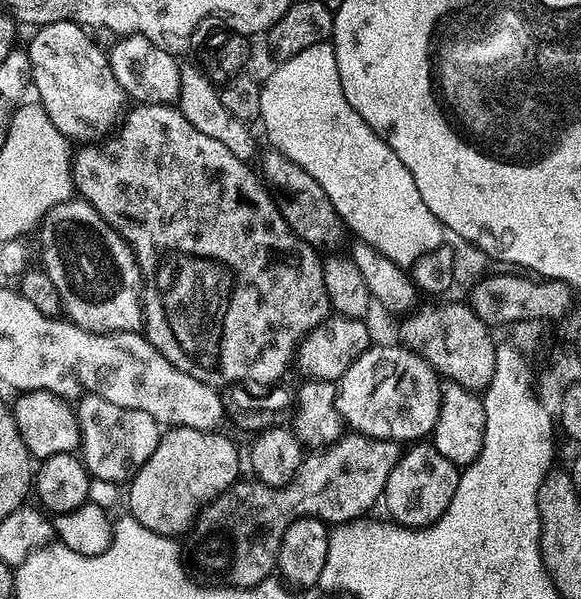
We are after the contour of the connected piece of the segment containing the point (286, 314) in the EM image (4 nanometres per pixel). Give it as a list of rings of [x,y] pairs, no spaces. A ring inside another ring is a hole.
[[[135,104],[132,109],[131,113],[128,111],[122,117],[122,119],[124,118],[123,125],[112,136],[104,135],[94,142],[84,143],[80,147],[83,149],[80,152],[78,149],[74,153],[71,161],[71,180],[75,183],[75,192],[82,199],[89,201],[93,210],[97,210],[97,214],[101,214],[101,218],[105,218],[105,222],[109,222],[109,226],[113,226],[113,230],[117,230],[117,234],[123,241],[130,244],[131,252],[135,255],[139,268],[183,268],[183,276],[179,276],[183,282],[177,282],[177,288],[173,286],[173,294],[169,296],[169,302],[179,302],[179,306],[169,306],[171,308],[169,312],[179,312],[179,314],[171,314],[171,316],[175,316],[173,324],[175,322],[183,322],[183,326],[185,326],[185,322],[191,322],[191,324],[187,324],[183,332],[177,332],[179,340],[183,342],[181,346],[187,350],[187,356],[183,356],[179,350],[175,350],[175,354],[179,354],[179,356],[175,356],[173,367],[185,374],[192,375],[201,383],[212,386],[220,386],[219,384],[235,386],[240,382],[249,382],[245,380],[256,380],[261,384],[259,386],[270,385],[278,376],[286,374],[291,359],[294,356],[296,359],[297,345],[300,341],[310,336],[319,324],[332,315],[333,309],[325,290],[320,253],[302,240],[287,225],[285,218],[281,218],[279,205],[275,203],[275,197],[261,179],[260,173],[256,169],[254,172],[239,157],[242,155],[236,149],[225,146],[225,142],[217,142],[215,139],[201,134],[201,130],[197,130],[197,126],[193,126],[193,122],[189,122],[189,118],[185,118],[185,114],[181,114],[178,107],[169,104]],[[189,354],[193,354],[193,358],[197,358],[197,366],[193,366],[193,368],[187,360]]]

